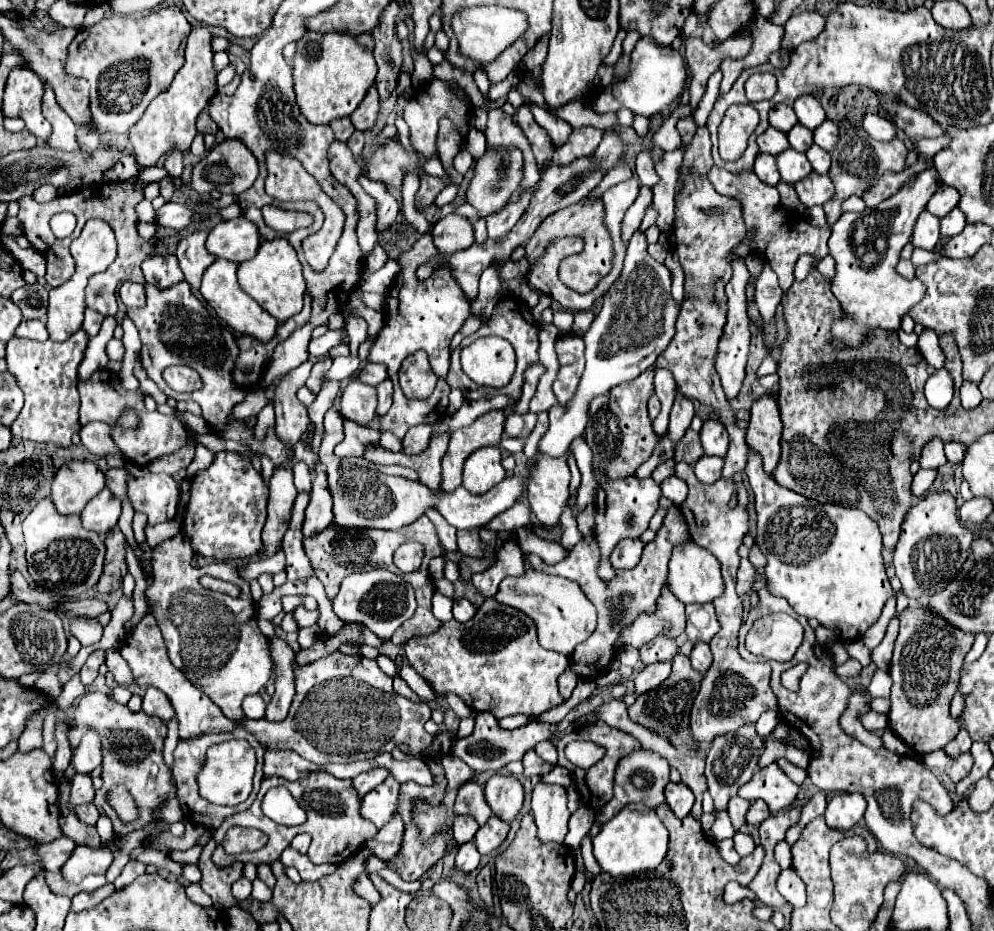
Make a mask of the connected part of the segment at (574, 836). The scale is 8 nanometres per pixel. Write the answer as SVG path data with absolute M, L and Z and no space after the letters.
M581 805L569 819L569 833L565 837L565 845L571 849L579 849L583 837L589 833L595 821L595 811L587 805Z

